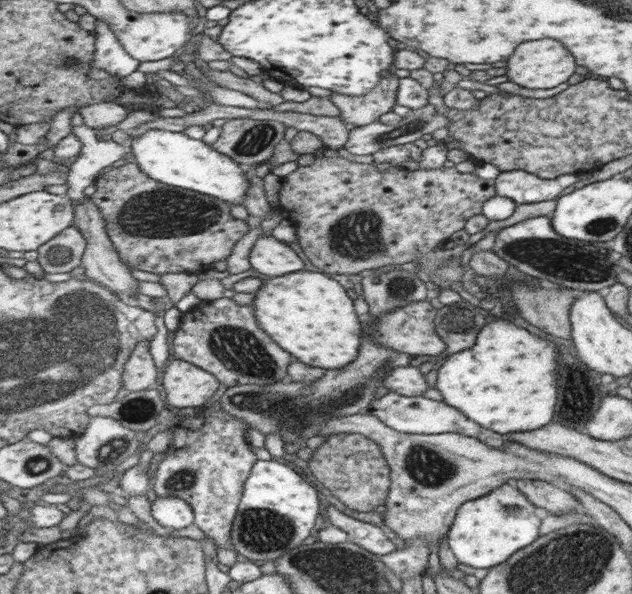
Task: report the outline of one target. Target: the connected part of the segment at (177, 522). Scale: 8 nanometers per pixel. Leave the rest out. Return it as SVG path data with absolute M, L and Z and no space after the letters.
M156 497L150 505L152 519L162 527L182 529L193 523L191 508L176 497Z

